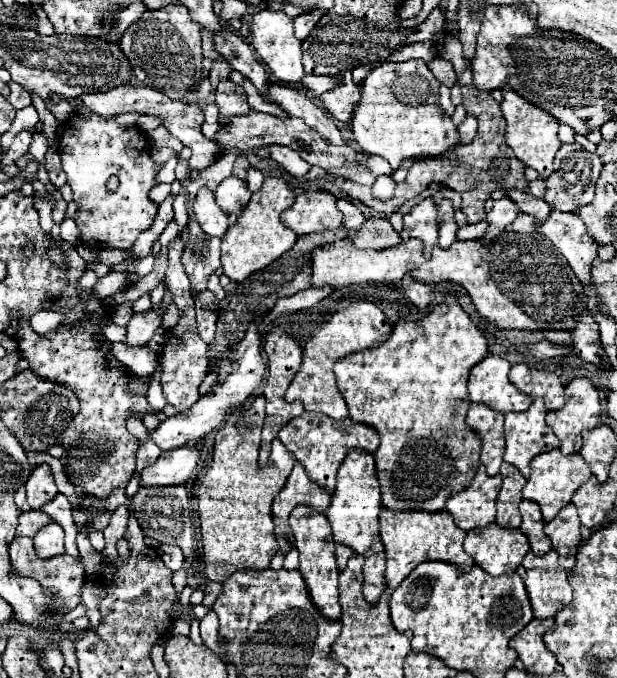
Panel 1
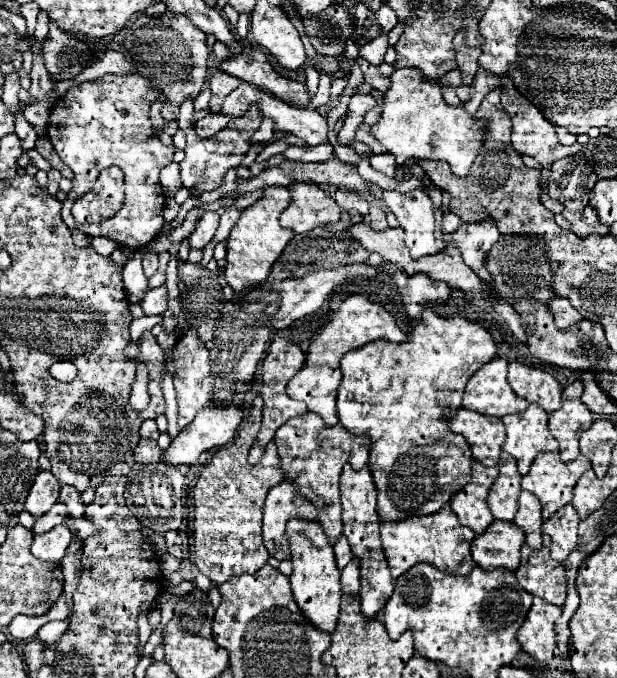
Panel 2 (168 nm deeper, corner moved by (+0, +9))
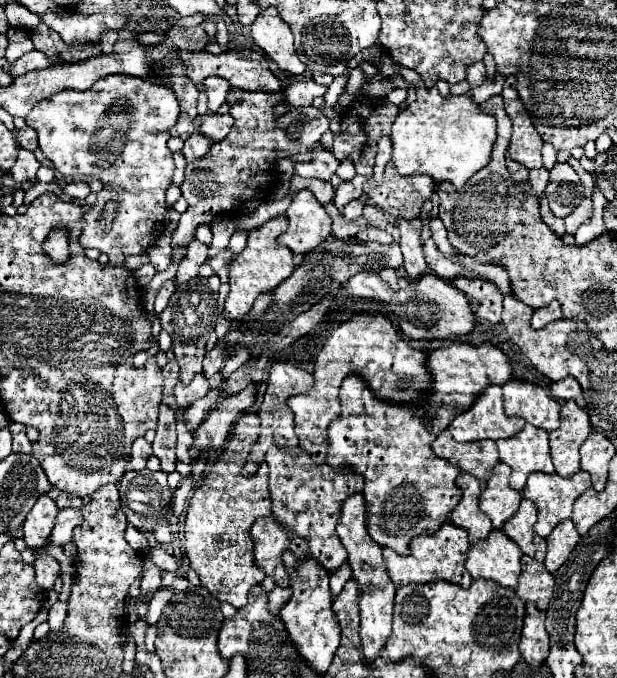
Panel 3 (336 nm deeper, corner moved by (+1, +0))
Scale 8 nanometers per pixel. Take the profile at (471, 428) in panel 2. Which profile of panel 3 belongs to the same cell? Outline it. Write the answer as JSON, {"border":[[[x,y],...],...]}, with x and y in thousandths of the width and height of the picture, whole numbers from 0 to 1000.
{"border":[[[724,633],[715,636],[702,650],[702,665],[708,674],[741,683],[754,698],[763,698],[773,706],[793,706],[799,686],[809,680],[802,650],[789,647],[741,653]]]}

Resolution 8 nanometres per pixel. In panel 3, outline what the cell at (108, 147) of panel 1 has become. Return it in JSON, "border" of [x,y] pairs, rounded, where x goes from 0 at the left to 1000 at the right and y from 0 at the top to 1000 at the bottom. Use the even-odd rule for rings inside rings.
{"border":[[[180,111],[167,119],[157,119],[151,131],[141,134],[102,134],[89,143],[79,143],[76,149],[66,149],[50,161],[44,170],[44,184],[60,193],[63,199],[63,217],[73,226],[73,232],[86,240],[89,252],[96,252],[102,261],[154,261],[167,270],[167,279],[157,288],[154,302],[135,314],[135,344],[128,350],[131,364],[151,364],[160,373],[177,376],[180,391],[199,391],[199,385],[209,376],[229,376],[241,364],[254,358],[254,353],[264,344],[264,323],[271,314],[267,299],[267,282],[277,273],[284,240],[280,226],[271,217],[274,190],[284,184],[290,173],[290,152],[274,137],[274,131],[241,122],[229,114],[206,114],[206,111]],[[177,294],[193,294],[199,299],[199,320],[186,323],[186,341],[170,341],[157,335],[157,320],[170,299]]]}

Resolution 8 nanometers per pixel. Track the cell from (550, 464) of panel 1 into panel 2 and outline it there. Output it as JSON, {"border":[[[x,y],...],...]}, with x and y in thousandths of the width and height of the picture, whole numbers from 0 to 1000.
{"border":[[[882,667],[869,673],[859,696],[846,705],[846,723],[872,732],[878,764],[888,767],[904,749],[927,740],[927,720],[950,693],[956,693],[956,678],[950,673],[914,684],[904,667]]]}

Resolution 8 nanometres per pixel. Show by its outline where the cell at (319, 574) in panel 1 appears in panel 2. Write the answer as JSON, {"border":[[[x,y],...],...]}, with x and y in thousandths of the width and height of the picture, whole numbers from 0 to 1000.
{"border":[[[483,764],[464,773],[464,791],[476,835],[470,864],[473,876],[480,879],[480,891],[486,891],[486,900],[499,909],[499,914],[506,914],[506,920],[512,920],[512,926],[538,935],[551,906],[551,841],[545,838],[541,811],[532,802],[532,791],[515,770],[496,770]]]}

